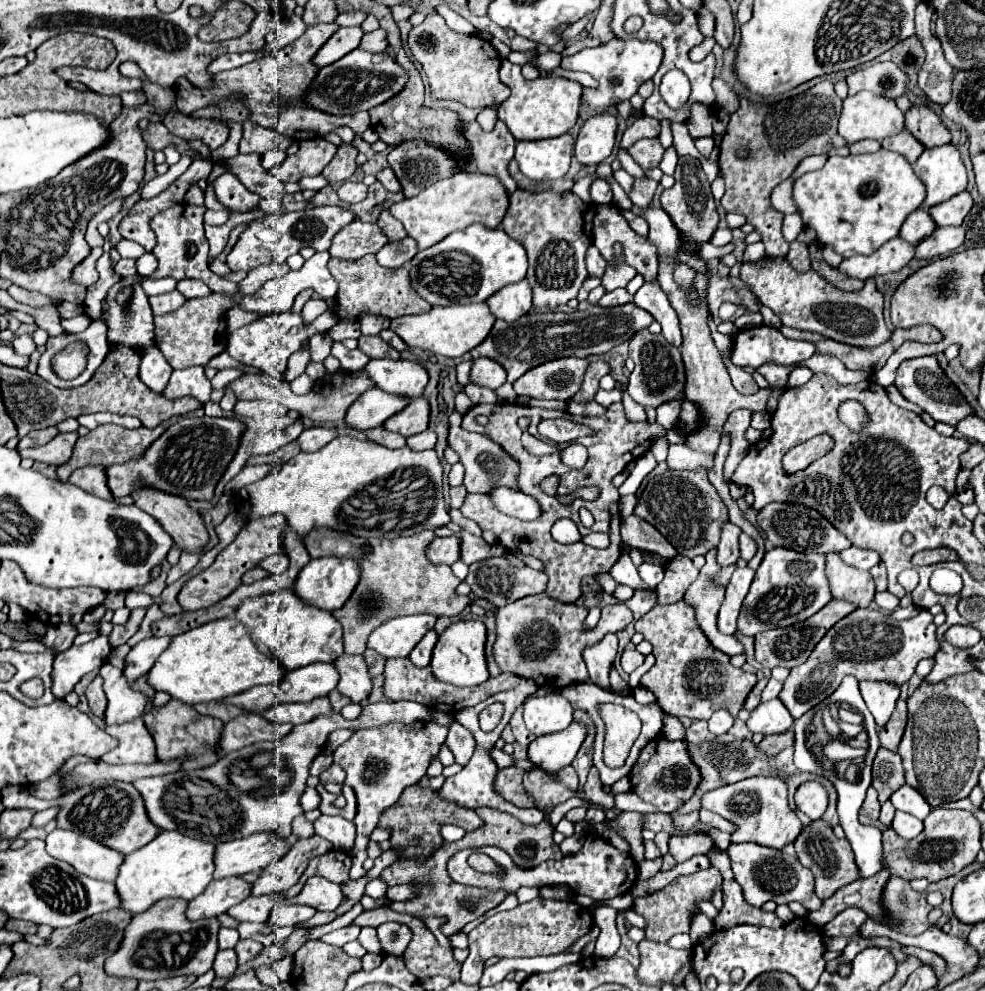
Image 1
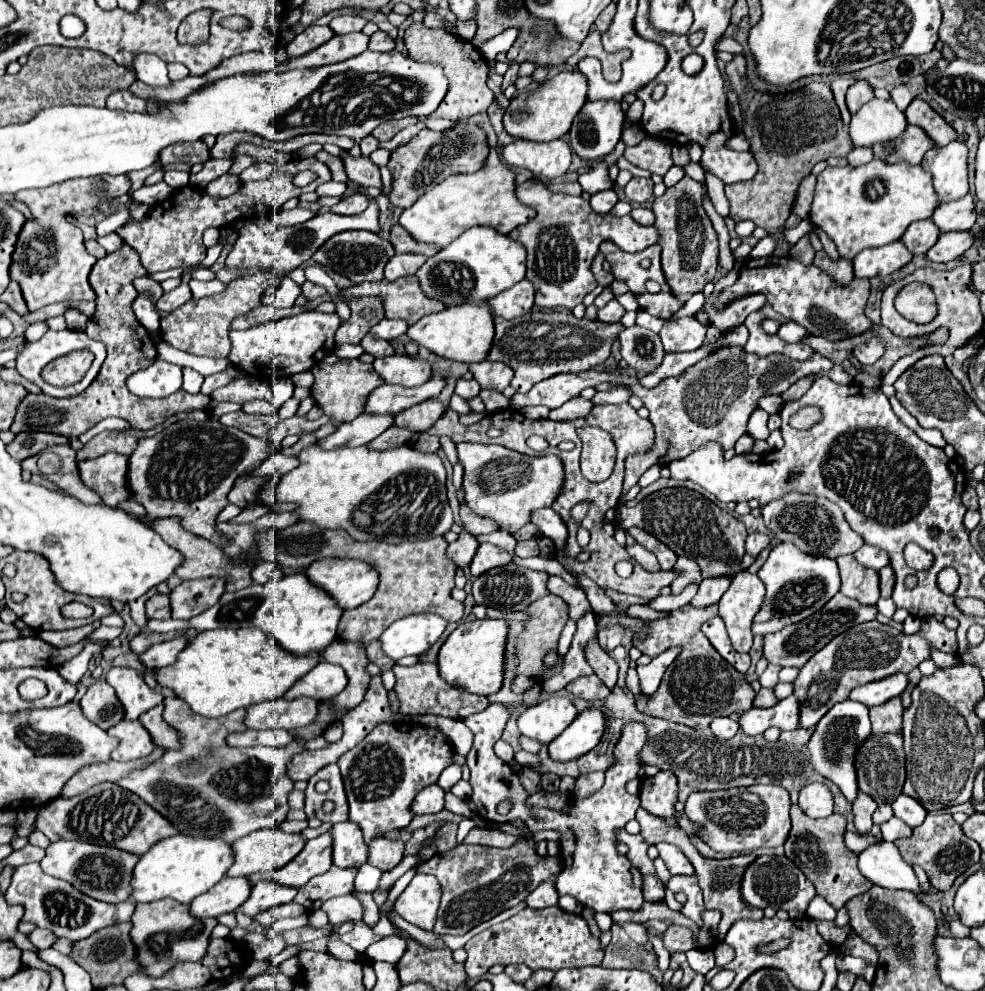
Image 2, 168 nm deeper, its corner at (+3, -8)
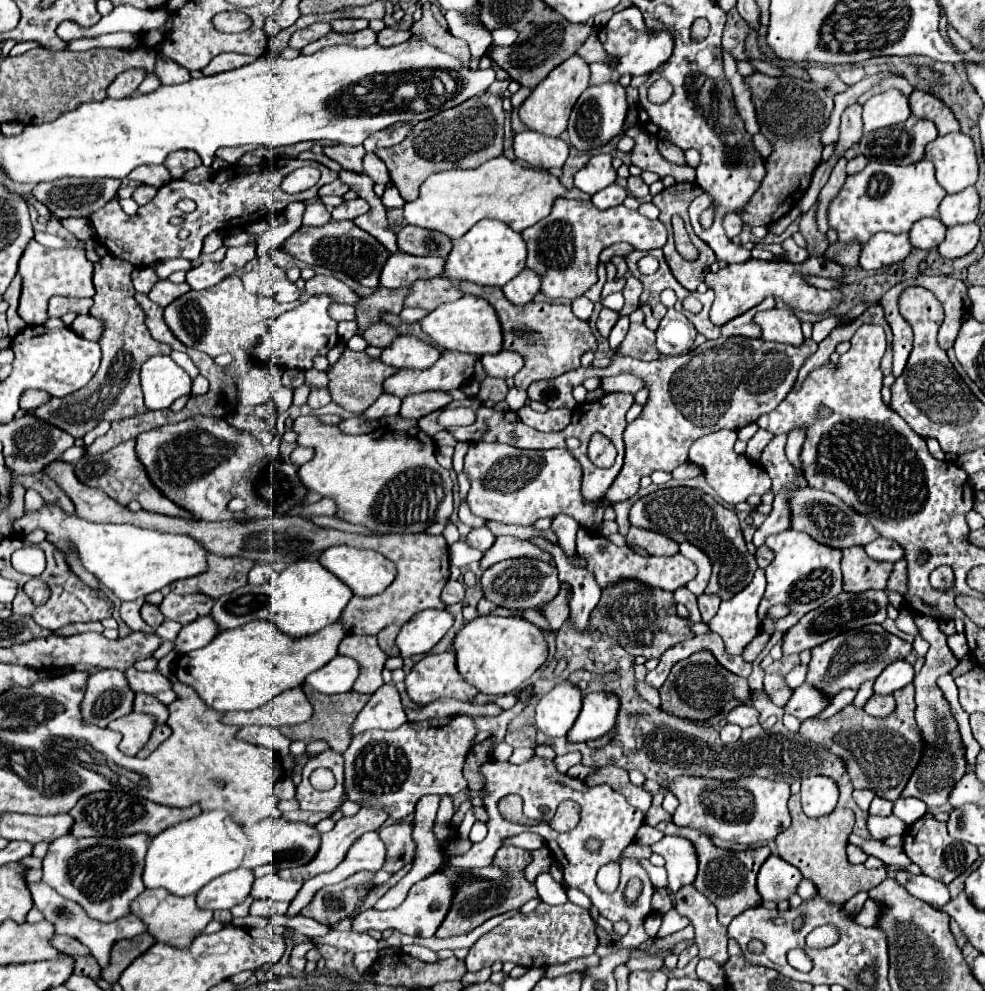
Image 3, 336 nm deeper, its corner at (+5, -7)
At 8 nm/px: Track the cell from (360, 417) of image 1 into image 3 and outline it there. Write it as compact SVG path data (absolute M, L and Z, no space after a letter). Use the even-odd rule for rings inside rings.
M444 351L440 359L422 371L414 369L402 369L396 371L392 377L386 379L384 391L406 397L422 391L452 391L460 389L460 385L474 375L474 363L478 361L478 355L466 355L458 351Z

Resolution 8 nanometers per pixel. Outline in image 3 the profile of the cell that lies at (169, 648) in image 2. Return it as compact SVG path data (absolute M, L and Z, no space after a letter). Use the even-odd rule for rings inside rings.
M206 615L206 617L200 617L188 625L182 627L182 631L178 633L176 637L176 647L174 651L176 653L188 653L188 651L194 651L194 649L200 649L200 647L206 647L216 635L218 635L218 625L216 621Z

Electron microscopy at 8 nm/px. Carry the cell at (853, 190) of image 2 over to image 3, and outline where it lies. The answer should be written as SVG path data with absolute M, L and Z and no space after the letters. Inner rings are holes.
M922 159L912 165L894 165L894 163L878 163L872 161L866 165L866 169L858 175L850 175L838 193L838 197L830 203L828 209L828 221L830 227L838 231L838 239L848 243L848 241L860 241L862 245L876 233L880 231L890 231L890 233L908 233L910 227L922 219L922 217L936 217L938 215L938 205L946 197L946 191L940 187L934 175L934 165L928 159Z

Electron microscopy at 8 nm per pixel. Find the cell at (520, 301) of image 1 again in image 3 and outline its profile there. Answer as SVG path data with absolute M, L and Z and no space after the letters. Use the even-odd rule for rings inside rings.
M524 269L520 275L516 275L506 287L502 287L508 301L514 305L524 305L534 299L534 295L540 291L540 277L532 269Z

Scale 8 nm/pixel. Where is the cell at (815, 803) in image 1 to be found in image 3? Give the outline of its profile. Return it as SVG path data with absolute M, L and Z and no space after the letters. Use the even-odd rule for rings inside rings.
M806 777L802 779L802 809L808 817L822 817L834 811L838 803L838 785L832 777Z

